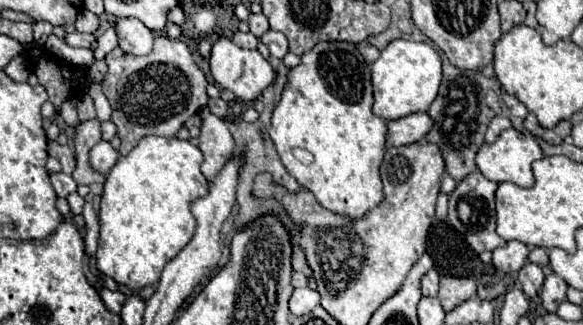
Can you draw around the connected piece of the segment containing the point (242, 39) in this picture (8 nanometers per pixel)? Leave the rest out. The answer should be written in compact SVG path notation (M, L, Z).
M239 30L233 32L231 40L241 48L257 48L257 44L259 44L259 38L255 38L251 32L239 32Z

